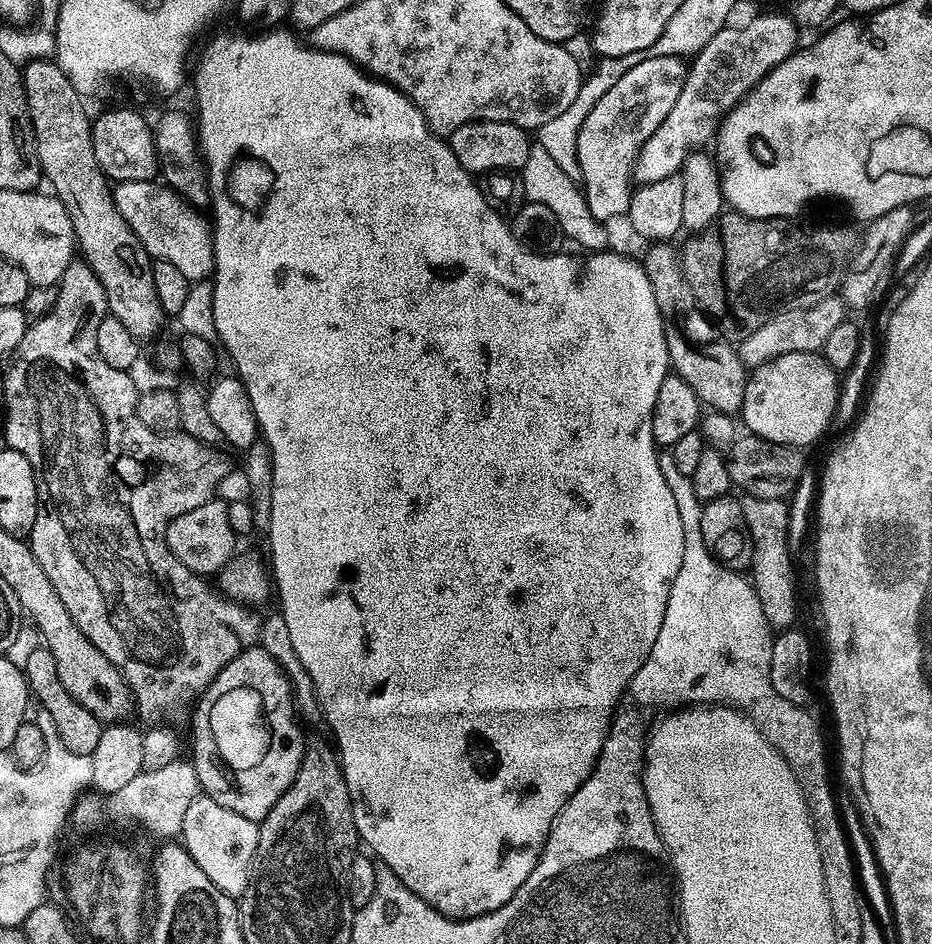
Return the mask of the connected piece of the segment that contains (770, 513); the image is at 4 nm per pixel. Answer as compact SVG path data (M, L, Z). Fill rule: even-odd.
M747 494L741 495L739 502L742 514L746 514L746 526L754 542L750 583L755 588L773 629L791 628L797 623L796 568L792 565L794 553L788 545L788 504L783 499L762 500Z

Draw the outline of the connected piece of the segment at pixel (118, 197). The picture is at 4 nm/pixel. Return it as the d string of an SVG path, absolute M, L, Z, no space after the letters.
M159 181L118 182L112 190L114 207L155 260L171 262L188 280L207 281L214 271L209 225L176 192Z

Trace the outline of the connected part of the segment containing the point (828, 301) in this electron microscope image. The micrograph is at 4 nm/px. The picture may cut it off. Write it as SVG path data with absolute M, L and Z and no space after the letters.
M833 294L822 298L809 308L798 310L786 310L770 322L758 326L754 334L750 334L745 340L739 341L738 351L740 361L744 363L745 369L760 368L766 362L778 358L782 354L798 354L799 352L820 352L824 347L826 338L838 327L838 322L846 319L846 305L844 297L840 294Z

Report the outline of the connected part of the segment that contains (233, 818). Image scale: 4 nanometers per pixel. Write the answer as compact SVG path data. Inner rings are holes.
M200 794L187 807L179 835L190 858L198 862L206 878L210 878L218 890L233 898L244 895L252 879L252 859L258 850L260 826L257 821L242 818L242 814L234 814L234 810L218 806L214 798Z

